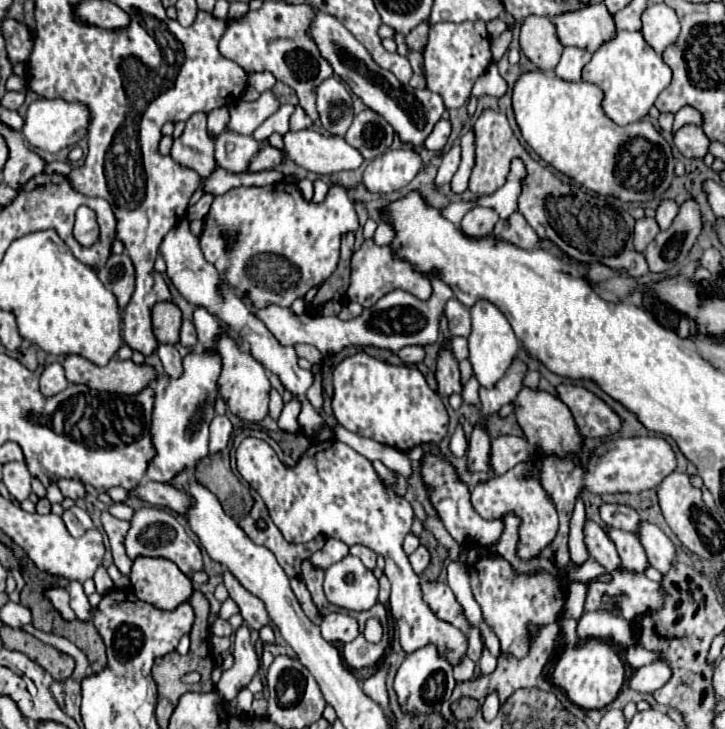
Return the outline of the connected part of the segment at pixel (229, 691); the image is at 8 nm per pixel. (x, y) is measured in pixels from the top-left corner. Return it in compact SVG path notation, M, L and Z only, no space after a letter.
M242 624L234 634L234 666L222 672L220 682L216 684L216 692L226 700L232 702L240 688L248 686L252 676L258 672L258 658L254 646L250 644L250 628Z

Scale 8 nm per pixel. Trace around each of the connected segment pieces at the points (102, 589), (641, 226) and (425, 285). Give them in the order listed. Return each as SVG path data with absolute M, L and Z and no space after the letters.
M102 566L94 574L94 584L96 584L96 592L98 594L106 594L106 592L110 592L114 588L114 584L112 584L106 568L102 568Z
M642 218L636 222L636 228L634 228L634 248L638 252L644 252L646 246L654 240L654 236L660 232L658 224L654 218Z
M366 240L358 252L352 256L352 274L350 274L350 288L346 292L346 298L352 302L362 304L364 308L374 306L384 294L392 290L406 290L414 294L420 300L428 300L432 294L432 284L426 276L418 274L406 260L396 258L390 250L390 246L376 246L372 240Z

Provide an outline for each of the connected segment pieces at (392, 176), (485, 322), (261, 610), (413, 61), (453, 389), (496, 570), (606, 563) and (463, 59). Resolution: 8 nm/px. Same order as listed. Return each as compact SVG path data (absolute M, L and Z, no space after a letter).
M396 148L372 160L363 173L363 184L370 192L394 192L406 186L422 170L422 158L414 148Z
M478 300L476 306L472 306L470 314L472 314L472 334L468 336L468 344L470 344L468 360L472 364L472 372L478 378L480 386L494 388L508 372L514 356L520 350L520 342L510 326L510 322L506 322L506 316L494 304L490 304L486 300Z
M224 570L224 586L230 592L230 598L236 600L236 604L240 606L240 614L246 620L246 624L254 630L260 630L262 626L268 626L270 618L266 612L266 606L260 598L256 598L254 594L250 594L234 576L232 572Z
M408 50L408 60L410 60L410 66L414 70L414 74L420 74L424 80L424 70L422 70L422 52L416 52L416 50Z
M450 348L440 352L438 368L436 368L436 380L438 380L438 394L448 398L450 394L460 394L460 370L458 362L454 360Z
M482 558L476 564L468 566L470 570L470 586L476 602L482 608L484 622L494 630L502 644L502 652L512 654L516 658L524 658L532 646L532 636L528 626L546 626L556 622L564 614L566 588L560 582L554 582L550 574L520 574L514 570L504 558Z
M586 522L584 542L590 552L590 558L600 562L606 570L622 570L622 562L620 562L620 556L616 552L614 542L606 536L606 532L598 524Z
M478 20L460 22L460 24L440 22L430 26L428 44L424 48L424 68L428 76L428 88L442 96L444 106L448 110L466 104L476 78L486 72L490 60L492 60L490 38L484 22Z

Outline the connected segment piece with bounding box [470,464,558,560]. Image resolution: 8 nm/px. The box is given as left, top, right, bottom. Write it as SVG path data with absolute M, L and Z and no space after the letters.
M526 464L514 466L510 472L502 476L492 476L486 484L478 484L472 492L472 506L482 518L502 518L508 512L516 512L522 518L520 526L520 544L518 544L518 556L528 560L540 554L556 536L558 530L558 518L554 504L550 502L548 494L542 490L540 482L536 478L530 478L530 472L526 470Z

